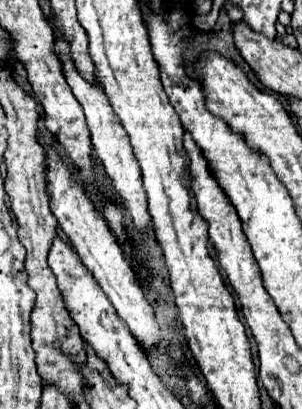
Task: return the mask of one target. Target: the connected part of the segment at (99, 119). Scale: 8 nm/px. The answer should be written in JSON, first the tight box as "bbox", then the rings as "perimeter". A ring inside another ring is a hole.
{"bbox":[54,29,152,231],"perimeter":[[[60,29],[54,31],[54,53],[58,55],[60,63],[62,63],[62,69],[64,69],[64,77],[74,93],[74,97],[78,99],[78,103],[82,105],[84,109],[84,115],[86,115],[86,123],[88,123],[88,129],[90,129],[90,135],[92,135],[92,145],[94,145],[94,151],[96,155],[102,159],[104,163],[104,169],[108,173],[108,177],[112,179],[114,183],[114,189],[116,193],[122,197],[122,203],[124,203],[124,209],[126,213],[132,217],[132,223],[134,223],[134,229],[136,231],[146,231],[152,223],[150,223],[150,215],[148,215],[148,203],[146,203],[146,193],[144,193],[144,187],[142,187],[142,175],[140,175],[140,165],[132,153],[132,145],[128,141],[128,133],[124,131],[118,115],[114,113],[110,101],[108,101],[108,95],[104,93],[102,85],[100,83],[88,83],[86,79],[80,77],[80,73],[76,71],[76,65],[74,65],[74,59],[72,59],[72,51],[70,51],[70,43],[68,39],[64,37],[64,33]]]}

